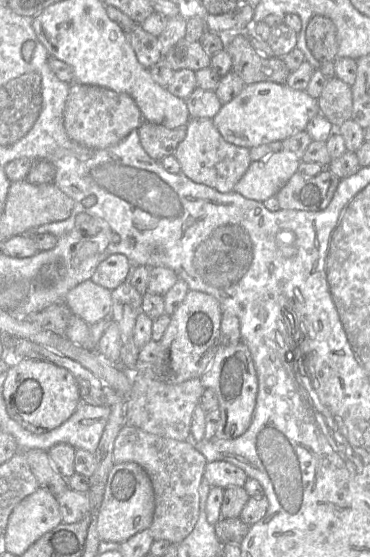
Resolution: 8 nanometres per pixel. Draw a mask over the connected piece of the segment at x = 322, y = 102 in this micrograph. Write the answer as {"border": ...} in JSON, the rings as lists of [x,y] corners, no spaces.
{"border":[[[337,77],[327,80],[320,97],[317,99],[320,113],[335,128],[352,119],[351,86]]]}

